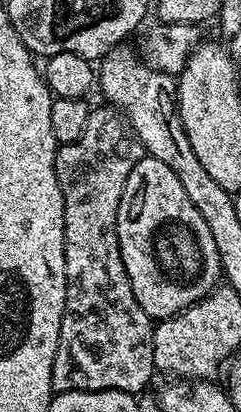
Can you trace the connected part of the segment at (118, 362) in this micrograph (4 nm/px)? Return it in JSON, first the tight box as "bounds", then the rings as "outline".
{"bounds":[52,105,157,396],"outline":[[[111,105],[96,106],[86,120],[86,132],[78,140],[63,143],[56,152],[56,175],[62,188],[64,201],[64,255],[66,256],[66,280],[68,291],[64,301],[64,315],[60,325],[60,343],[54,356],[52,388],[56,394],[75,390],[121,390],[136,396],[148,386],[152,374],[157,373],[152,347],[153,319],[138,304],[134,288],[130,288],[130,276],[126,276],[126,264],[122,264],[122,252],[118,244],[116,221],[122,204],[122,192],[130,172],[146,151],[124,121],[124,115]]]}

